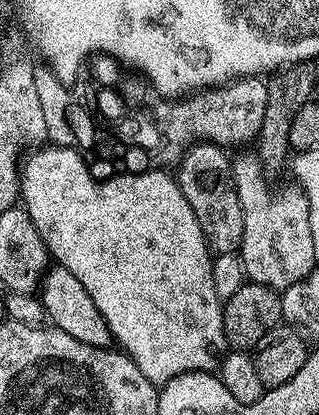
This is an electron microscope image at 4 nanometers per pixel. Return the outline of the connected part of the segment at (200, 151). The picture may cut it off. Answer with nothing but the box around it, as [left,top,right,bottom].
[176,142,244,253]

